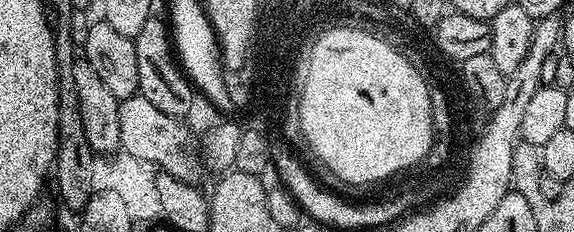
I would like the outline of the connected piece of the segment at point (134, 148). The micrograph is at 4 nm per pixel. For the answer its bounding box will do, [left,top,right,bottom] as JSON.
[118,95,201,184]

